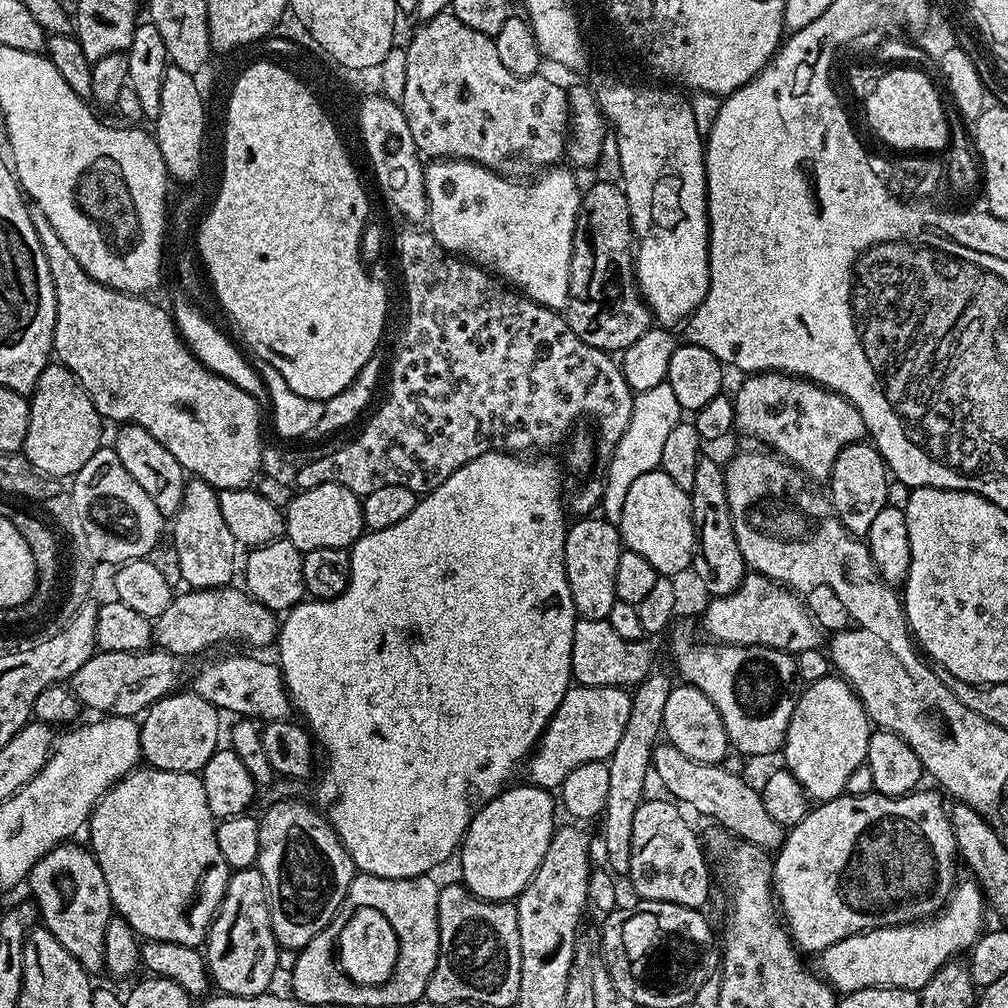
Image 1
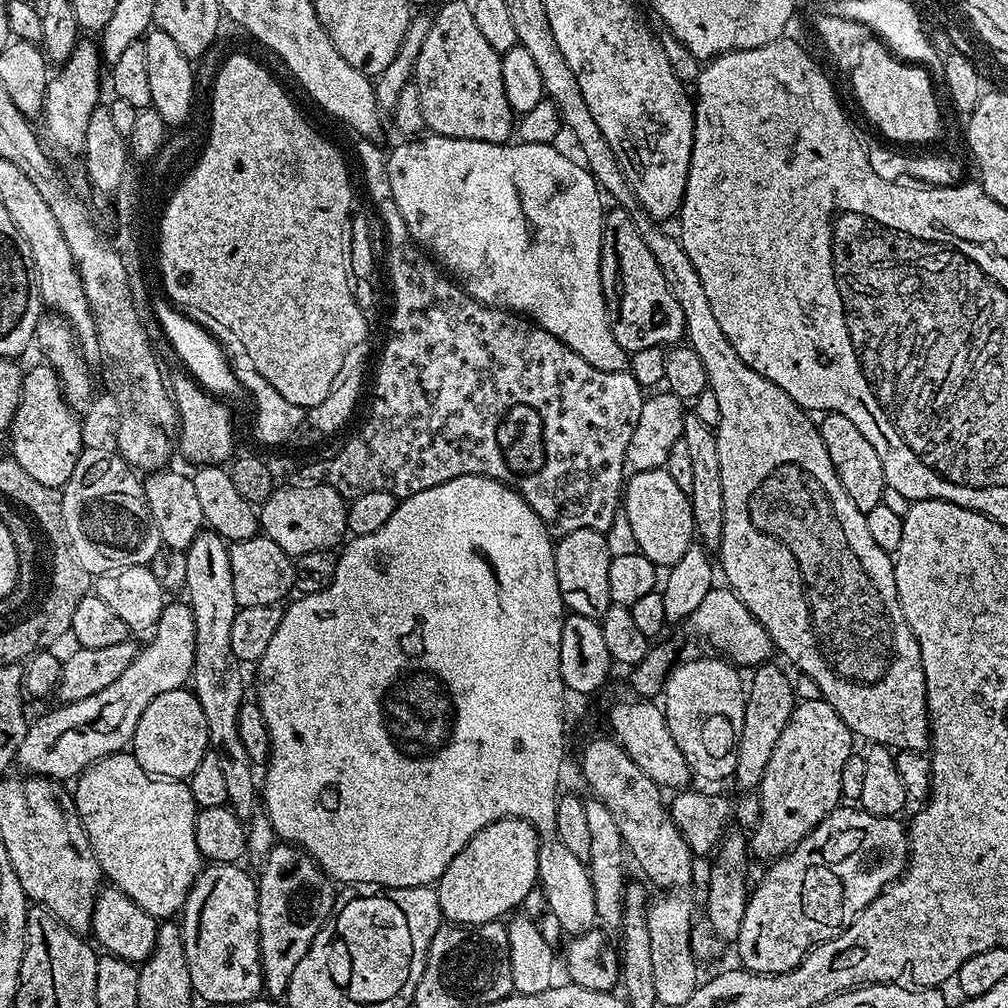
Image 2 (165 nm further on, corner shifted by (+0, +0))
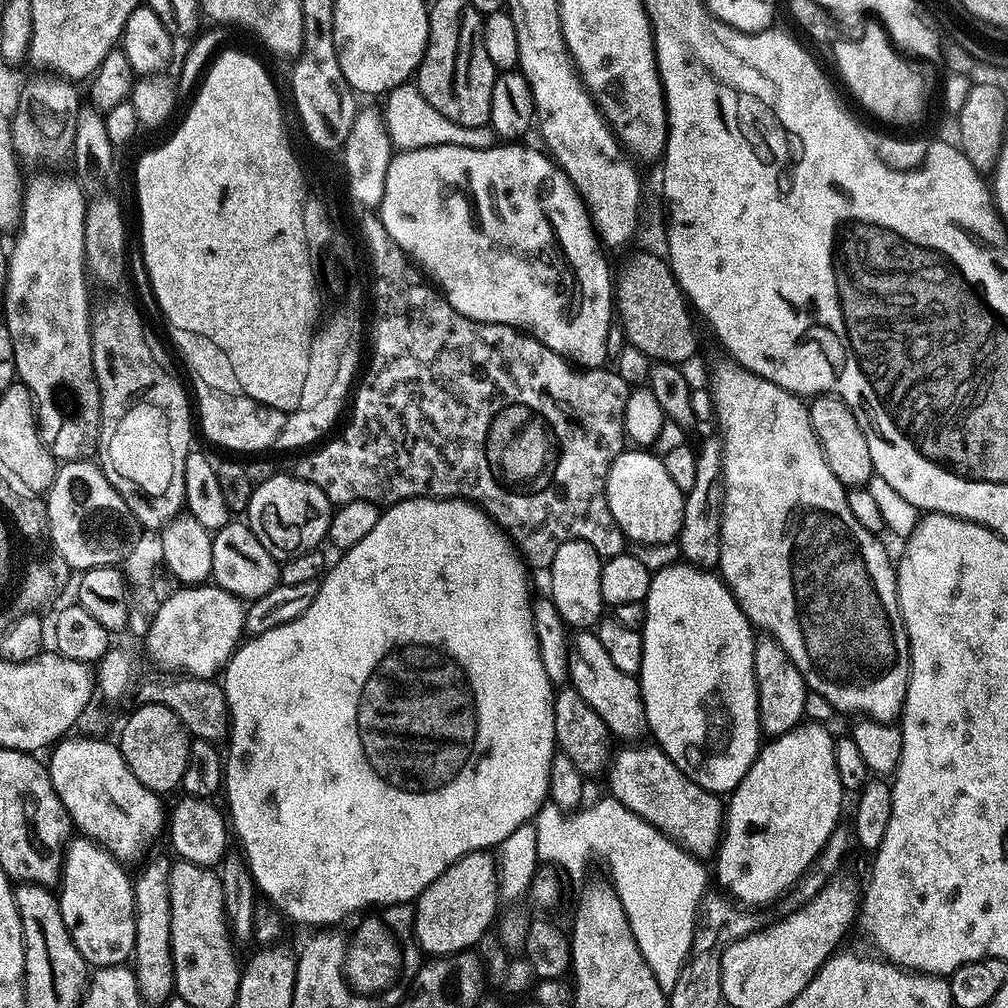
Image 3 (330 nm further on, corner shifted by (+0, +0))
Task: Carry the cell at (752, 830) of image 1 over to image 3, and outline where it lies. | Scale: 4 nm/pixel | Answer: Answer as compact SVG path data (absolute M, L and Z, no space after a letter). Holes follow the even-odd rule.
M580 630L574 636L574 663L570 676L576 693L588 703L602 718L609 733L620 742L636 742L640 735L648 732L648 719L644 713L644 699L640 693L640 681L636 676L626 674L614 666L610 654L602 647L602 642L588 630Z

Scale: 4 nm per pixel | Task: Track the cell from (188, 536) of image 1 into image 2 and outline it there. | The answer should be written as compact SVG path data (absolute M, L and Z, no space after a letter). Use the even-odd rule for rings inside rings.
M203 529L184 552L184 582L186 584L186 602L192 611L195 624L195 666L192 675L192 688L206 715L208 743L211 751L218 754L222 775L225 777L226 794L229 807L242 821L249 821L258 804L258 784L254 782L254 765L239 736L238 716L244 695L244 676L240 672L242 663L232 650L231 634L239 604L234 596L232 570L229 560L229 545L211 529Z

